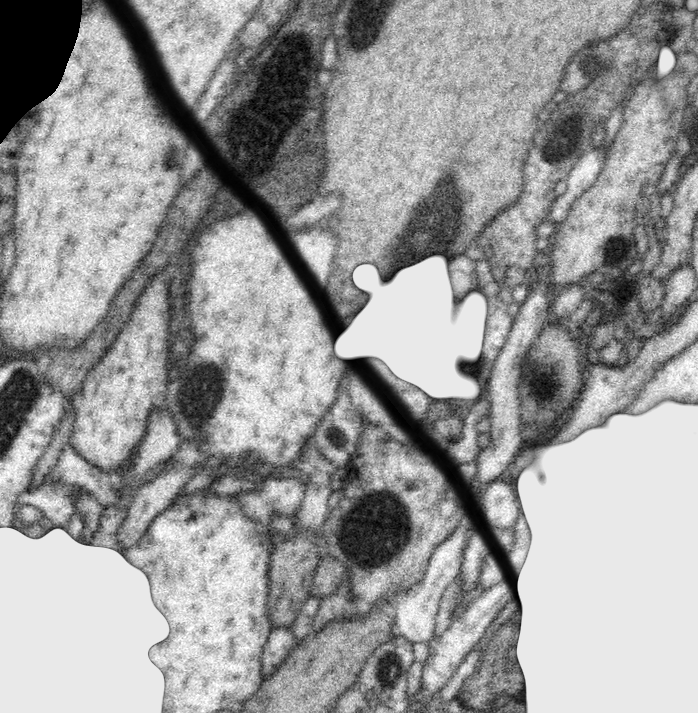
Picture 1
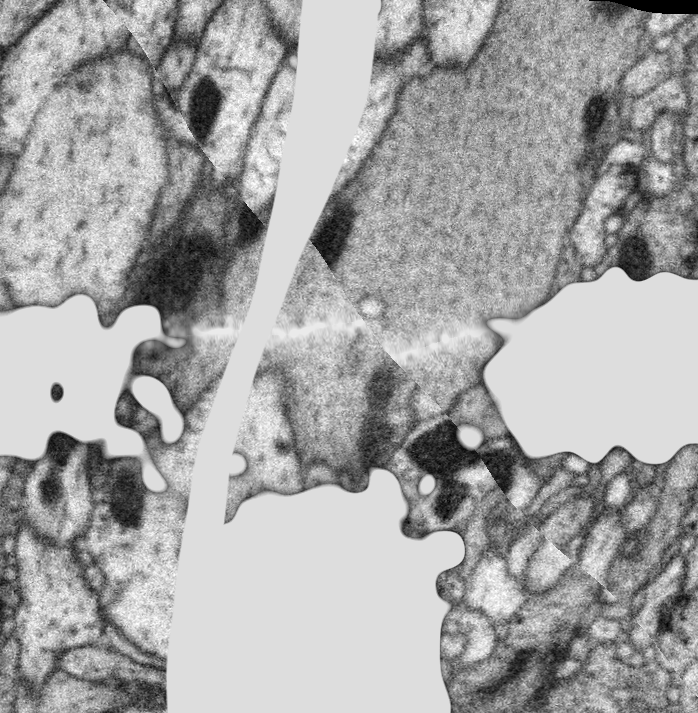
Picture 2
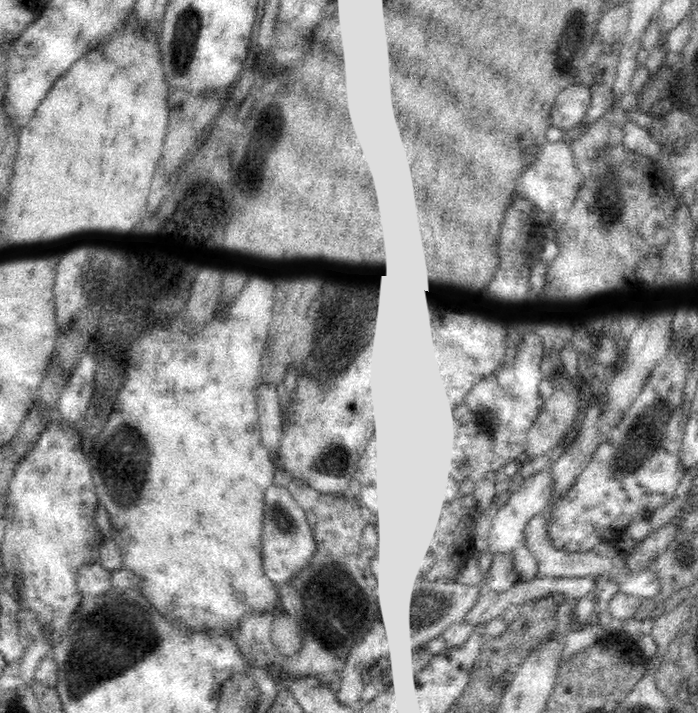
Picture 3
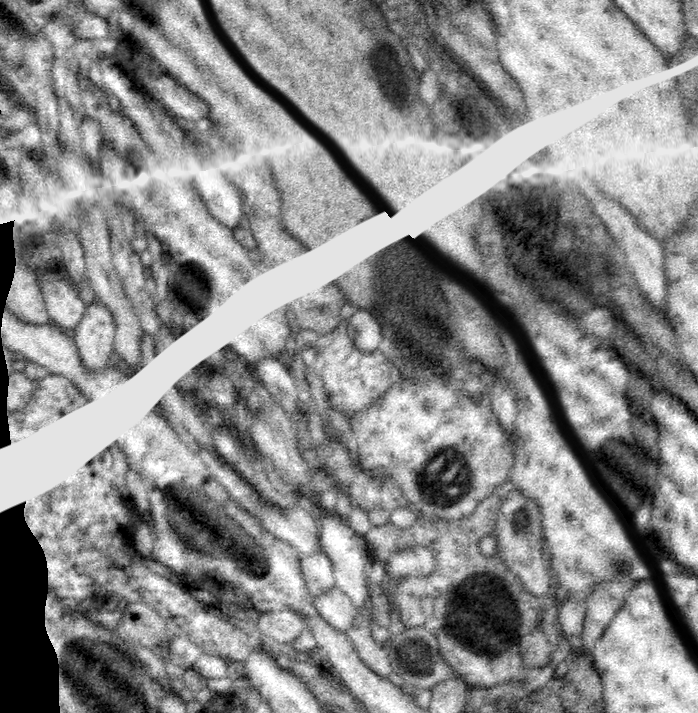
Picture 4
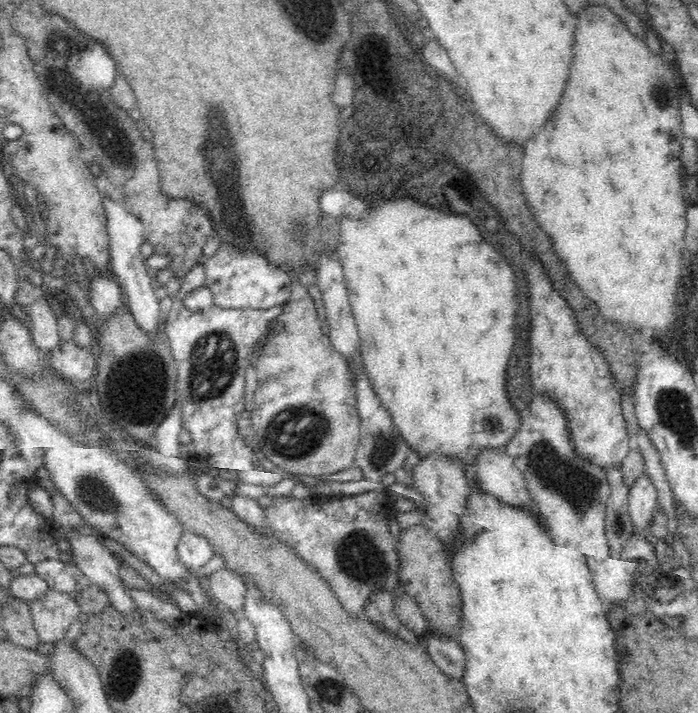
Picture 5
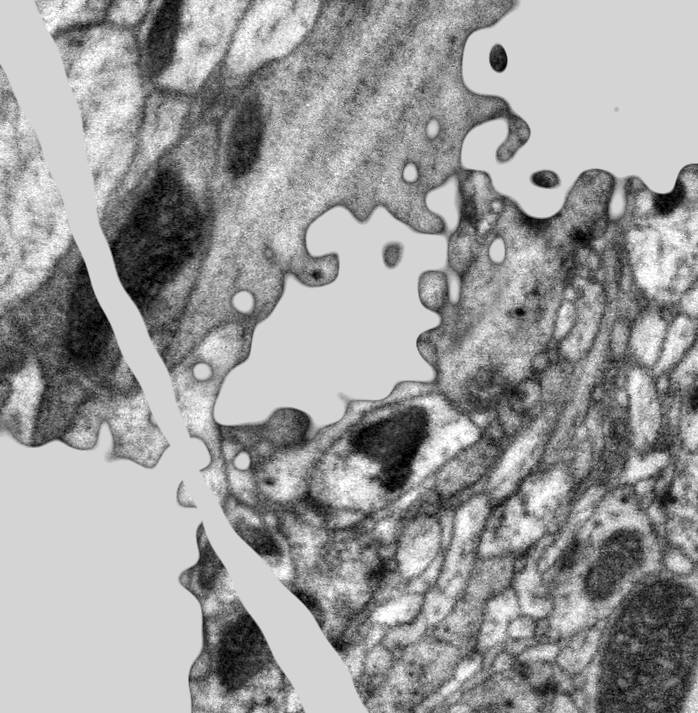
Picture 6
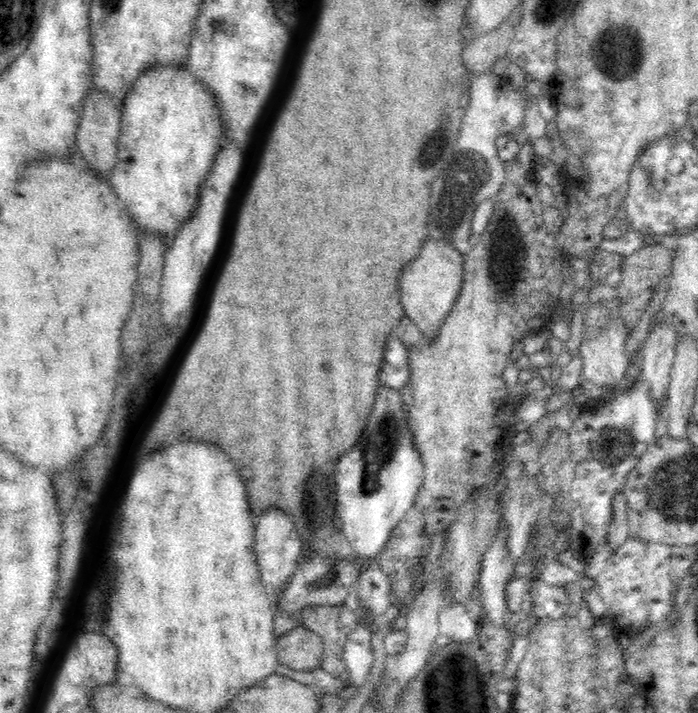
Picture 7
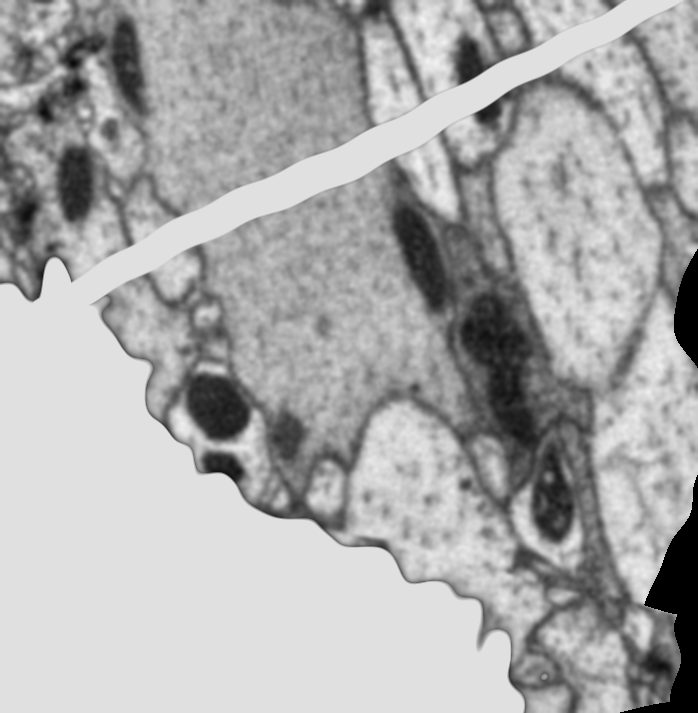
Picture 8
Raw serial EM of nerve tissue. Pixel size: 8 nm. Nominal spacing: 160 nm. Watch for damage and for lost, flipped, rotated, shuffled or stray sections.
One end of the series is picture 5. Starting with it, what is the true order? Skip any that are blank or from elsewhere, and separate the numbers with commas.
5, 1, 4, 3, 6, 2, 8, 7

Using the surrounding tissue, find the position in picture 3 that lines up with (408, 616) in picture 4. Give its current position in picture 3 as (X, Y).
(433, 569)

